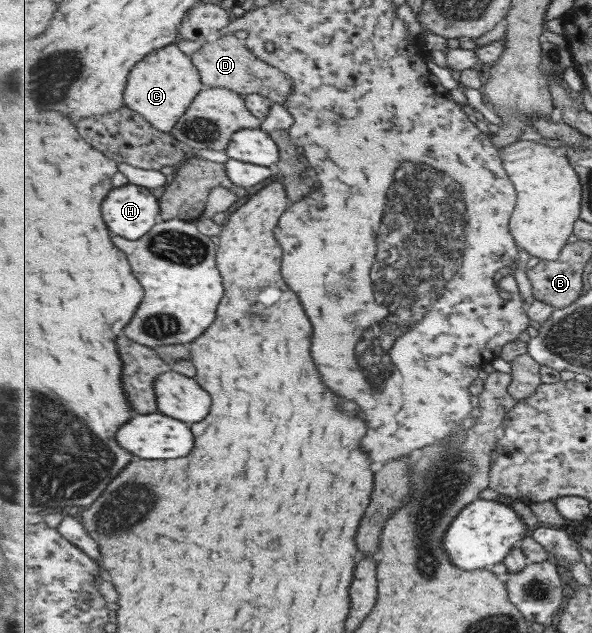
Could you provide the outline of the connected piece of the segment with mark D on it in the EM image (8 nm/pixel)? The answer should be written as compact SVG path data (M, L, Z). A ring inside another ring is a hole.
M234 34L209 39L193 53L192 59L196 67L200 69L206 88L225 87L237 91L244 97L250 94L262 94L279 104L286 103L290 92L294 90L294 81L290 75L266 63L266 60L258 58L249 46Z

